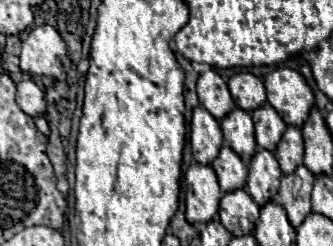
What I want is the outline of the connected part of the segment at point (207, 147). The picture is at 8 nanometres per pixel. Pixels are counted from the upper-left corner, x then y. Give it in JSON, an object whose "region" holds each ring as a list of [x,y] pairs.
{"region":[[[203,108],[193,110],[191,120],[191,152],[199,164],[211,164],[223,146],[223,132],[219,122]]]}

